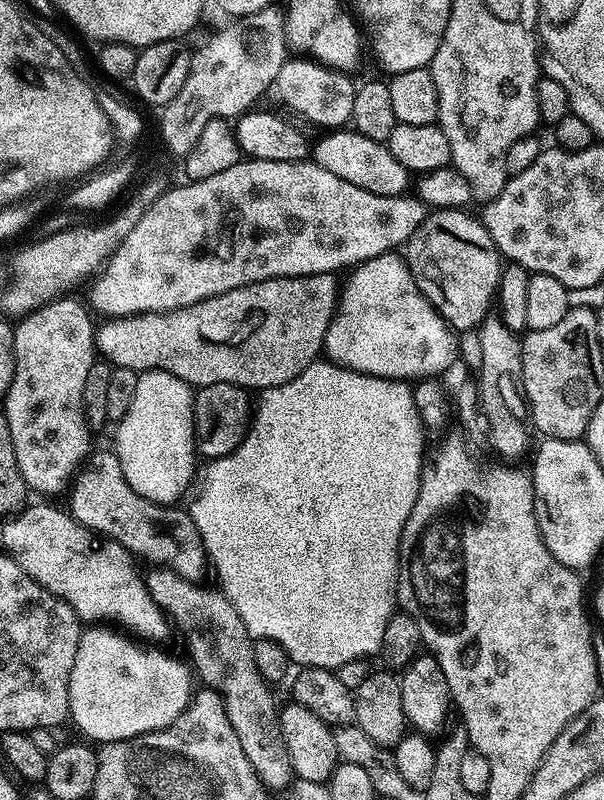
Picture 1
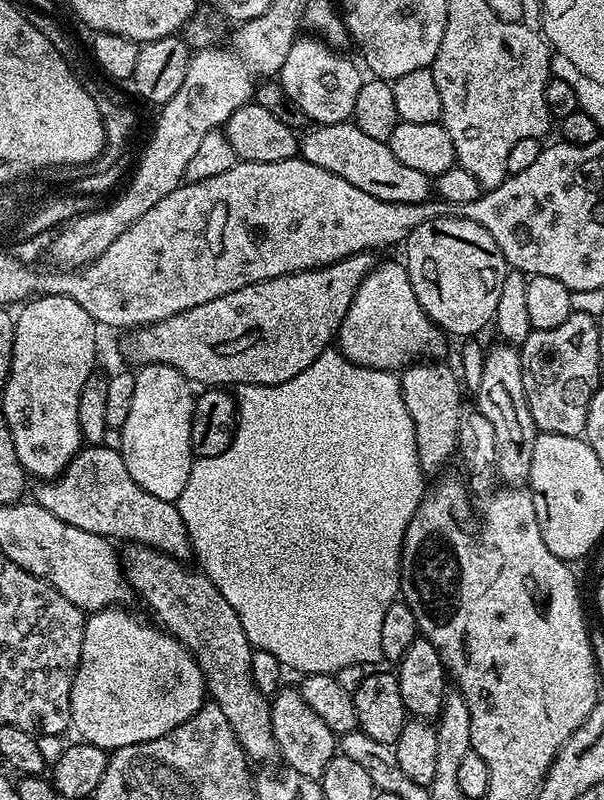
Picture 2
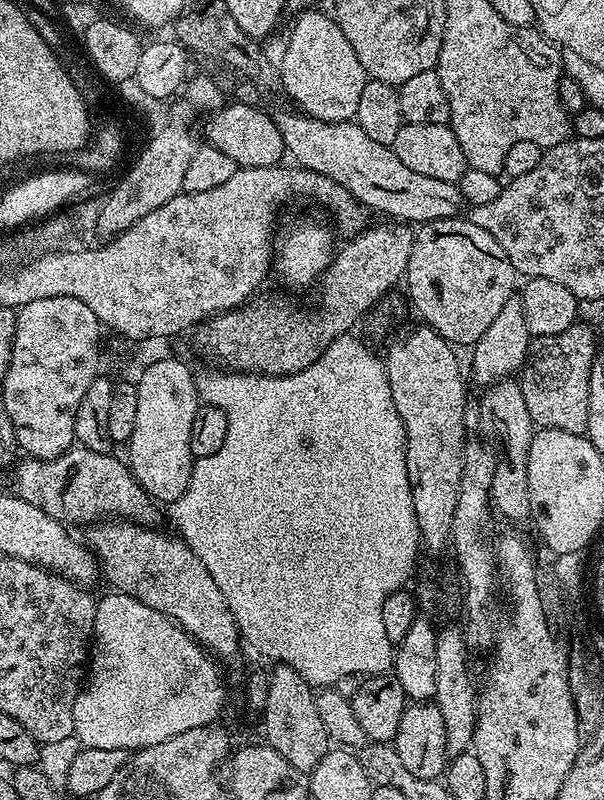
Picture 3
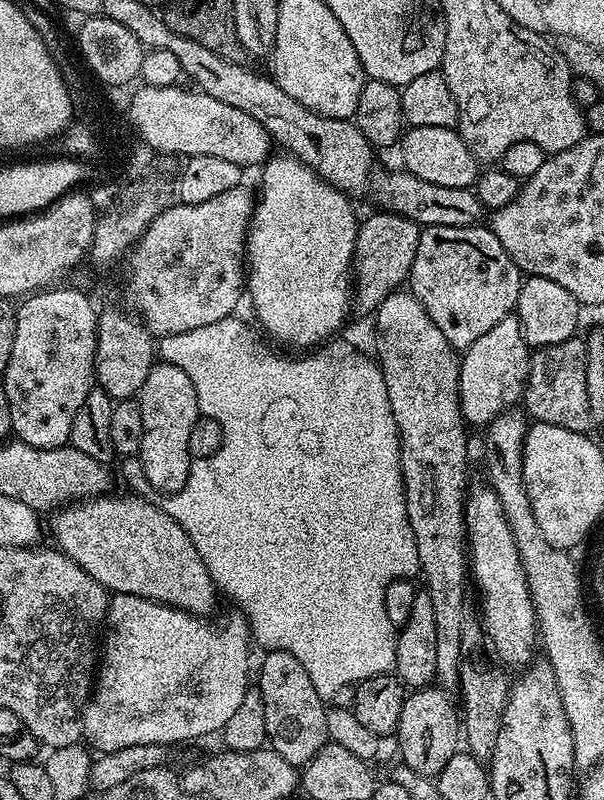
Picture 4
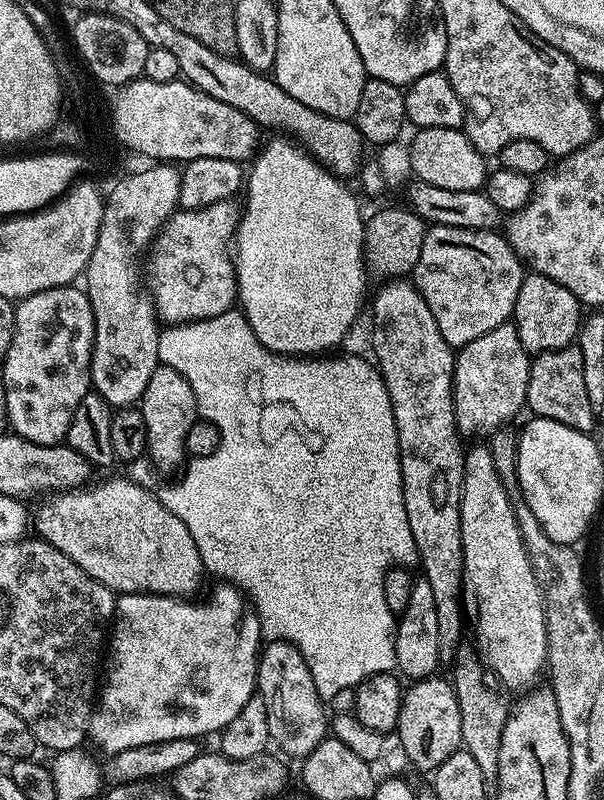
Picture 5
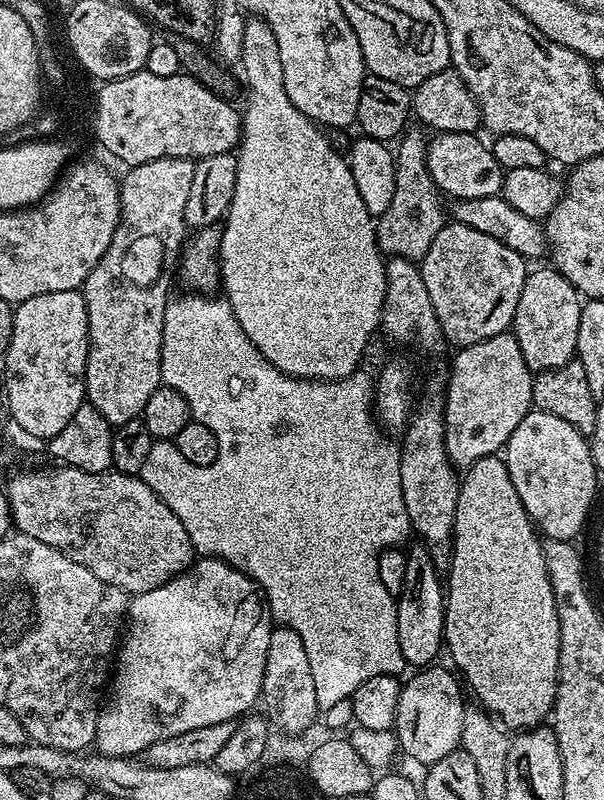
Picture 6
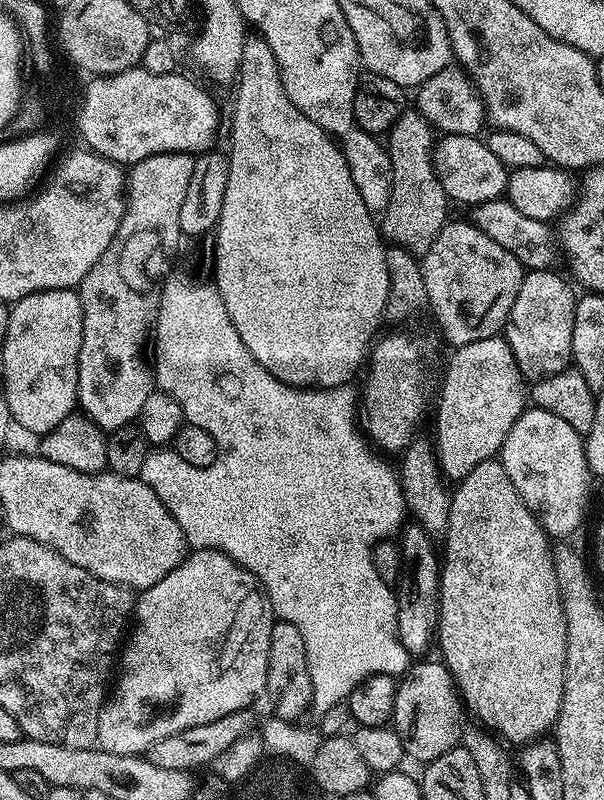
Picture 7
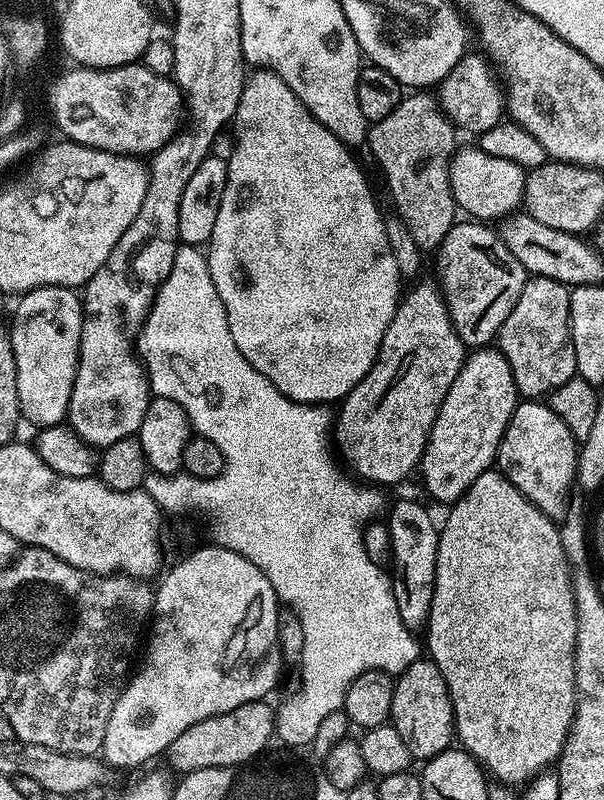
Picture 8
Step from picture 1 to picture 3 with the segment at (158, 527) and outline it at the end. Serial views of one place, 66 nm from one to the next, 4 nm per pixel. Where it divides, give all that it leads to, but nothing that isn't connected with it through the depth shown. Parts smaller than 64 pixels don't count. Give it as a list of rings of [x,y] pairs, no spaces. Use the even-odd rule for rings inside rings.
[[[79,446],[68,448],[58,458],[34,460],[24,458],[16,468],[15,495],[30,506],[38,506],[50,518],[65,526],[91,526],[105,518],[130,520],[134,524],[159,525],[157,501],[145,492],[123,459],[112,452],[95,452]]]

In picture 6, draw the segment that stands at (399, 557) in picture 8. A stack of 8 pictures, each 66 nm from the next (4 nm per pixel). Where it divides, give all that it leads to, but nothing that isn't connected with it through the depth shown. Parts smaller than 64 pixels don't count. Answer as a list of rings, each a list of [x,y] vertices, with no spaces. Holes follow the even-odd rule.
[[[416,542],[406,552],[406,574],[400,595],[395,597],[398,622],[398,646],[402,646],[405,665],[419,670],[431,665],[432,660],[444,648],[444,598],[445,585],[441,573],[434,566],[432,555],[423,543]]]

